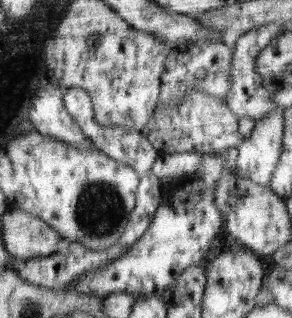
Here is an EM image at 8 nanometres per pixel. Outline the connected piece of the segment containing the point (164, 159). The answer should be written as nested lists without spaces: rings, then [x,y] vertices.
[[[172,153],[158,155],[151,166],[151,173],[155,174],[164,184],[177,179],[181,174],[193,174],[202,165],[201,153]]]

